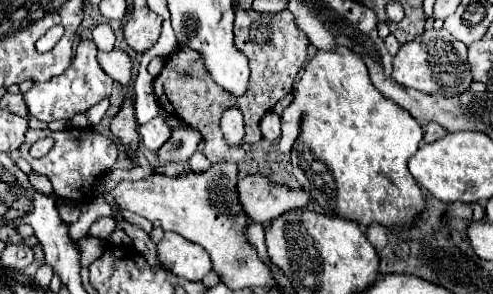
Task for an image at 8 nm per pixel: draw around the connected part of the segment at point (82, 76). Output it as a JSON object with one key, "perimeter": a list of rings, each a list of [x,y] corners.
{"perimeter":[[[79,41],[77,49],[75,49],[75,59],[69,65],[69,69],[65,73],[61,73],[59,77],[53,77],[47,83],[35,83],[23,97],[27,101],[29,107],[29,115],[39,119],[39,121],[55,121],[55,119],[65,119],[69,121],[73,115],[87,111],[89,107],[97,105],[99,101],[111,97],[113,91],[113,79],[109,79],[103,69],[99,67],[97,59],[97,47],[93,41]]]}

